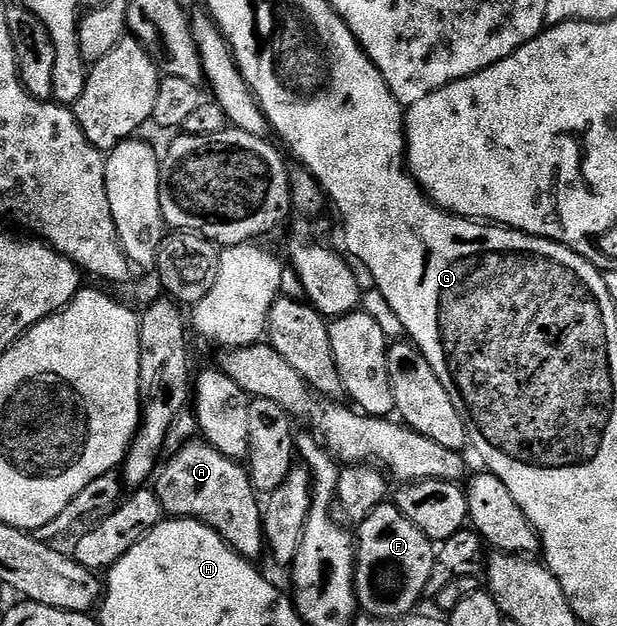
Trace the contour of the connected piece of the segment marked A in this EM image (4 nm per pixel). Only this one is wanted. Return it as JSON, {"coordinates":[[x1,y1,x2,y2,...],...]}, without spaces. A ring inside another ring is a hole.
{"coordinates":[[196,441,187,443,173,455,170,453,169,463,167,458,156,471,155,489,159,504,169,518,196,518,204,526,211,527,242,558,257,560,266,549,265,526,261,514,253,514,253,505,259,502,259,495,251,484,248,469,223,456,223,452,208,442]]}

